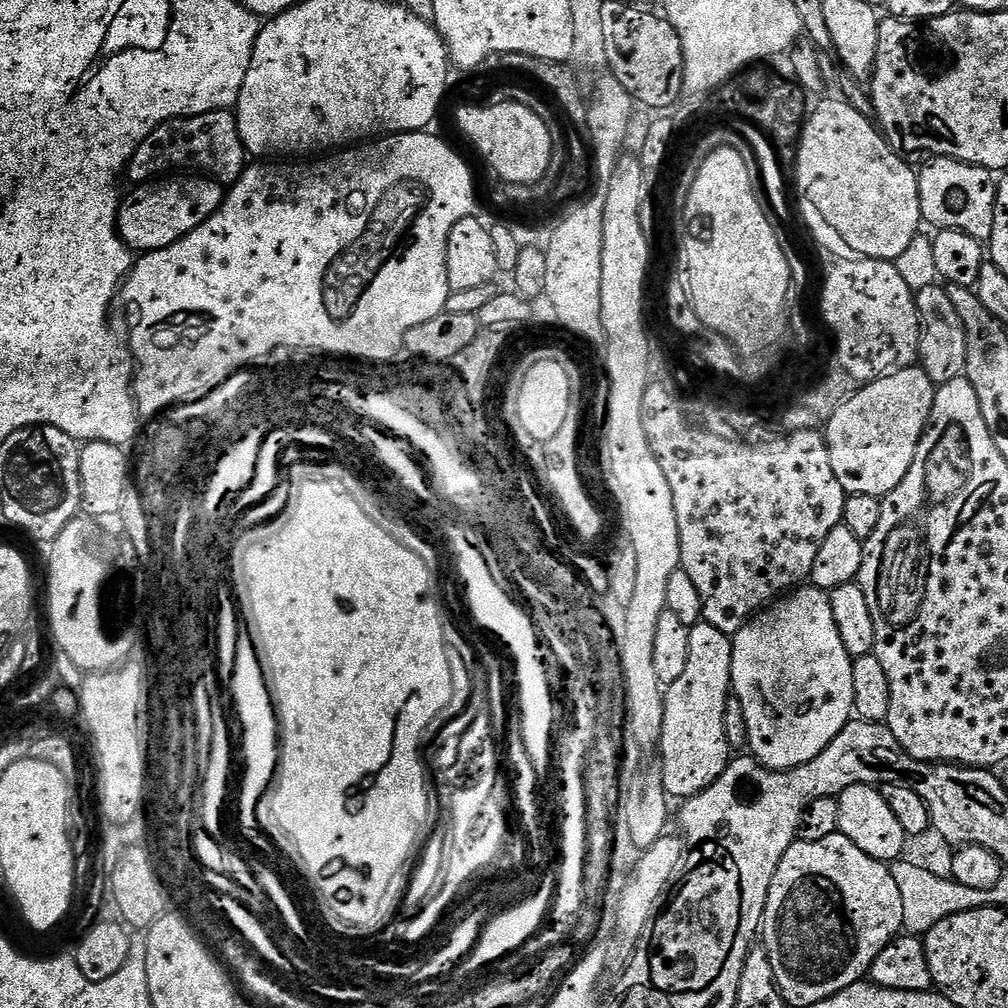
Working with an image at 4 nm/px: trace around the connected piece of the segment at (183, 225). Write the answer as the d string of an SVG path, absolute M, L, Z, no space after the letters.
M172 174L151 182L135 185L133 192L120 201L116 229L133 253L143 254L162 250L198 230L222 206L226 195L225 185L199 174Z

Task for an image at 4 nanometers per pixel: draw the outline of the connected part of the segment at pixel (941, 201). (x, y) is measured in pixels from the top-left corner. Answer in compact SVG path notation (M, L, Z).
M934 156L927 162L929 164L924 169L921 167L918 172L923 223L933 224L936 230L962 230L981 242L991 241L996 214L997 173L949 156Z

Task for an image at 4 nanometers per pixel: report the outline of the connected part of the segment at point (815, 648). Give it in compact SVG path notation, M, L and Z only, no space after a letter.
M800 586L791 594L777 599L771 606L756 613L747 624L743 624L732 637L732 692L742 702L742 714L746 714L746 730L748 731L748 748L765 768L781 772L787 768L797 768L810 758L818 758L826 746L840 733L854 716L854 670L853 657L848 655L846 646L842 646L842 638L838 638L838 626L834 622L832 597L823 588L815 586Z

